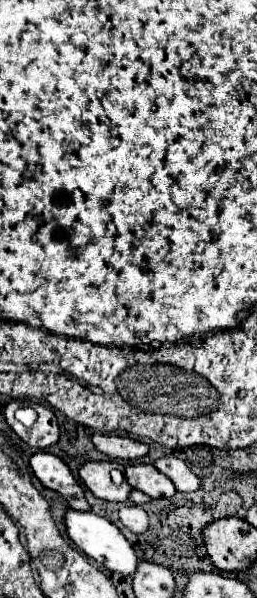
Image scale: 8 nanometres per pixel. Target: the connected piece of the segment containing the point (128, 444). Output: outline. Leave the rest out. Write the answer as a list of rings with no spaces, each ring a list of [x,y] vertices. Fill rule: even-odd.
[[[94,434],[92,442],[98,452],[106,454],[112,460],[138,460],[148,454],[148,444],[142,440],[134,440],[128,436],[110,436],[110,434]]]

